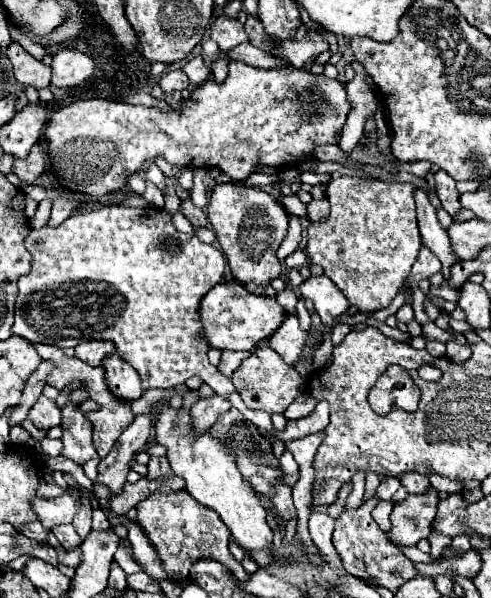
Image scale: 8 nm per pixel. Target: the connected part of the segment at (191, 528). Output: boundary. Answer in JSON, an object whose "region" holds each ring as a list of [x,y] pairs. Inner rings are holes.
{"region":[[[185,489],[175,493],[153,493],[143,503],[137,505],[137,521],[145,529],[151,543],[157,547],[157,553],[163,561],[163,569],[169,577],[187,577],[193,563],[201,559],[215,559],[221,561],[225,567],[233,571],[233,575],[241,581],[247,579],[247,573],[243,571],[241,563],[233,559],[229,551],[229,529],[221,521],[221,517],[215,511],[209,511],[209,507],[197,503]]]}

